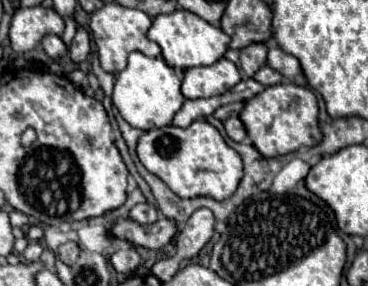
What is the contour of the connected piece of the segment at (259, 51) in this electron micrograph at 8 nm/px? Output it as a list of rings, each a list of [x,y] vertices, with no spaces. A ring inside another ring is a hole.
[[[251,43],[239,51],[239,57],[241,57],[241,69],[247,73],[247,77],[253,77],[253,73],[261,65],[265,65],[267,47],[265,43]]]

